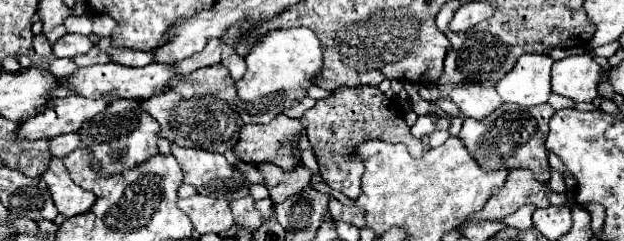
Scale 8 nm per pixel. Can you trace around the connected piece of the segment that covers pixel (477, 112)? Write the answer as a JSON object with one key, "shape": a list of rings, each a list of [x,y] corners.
{"shape":[[[479,83],[455,87],[449,99],[465,113],[465,117],[473,119],[483,119],[501,105],[497,89],[493,85],[479,85]]]}

